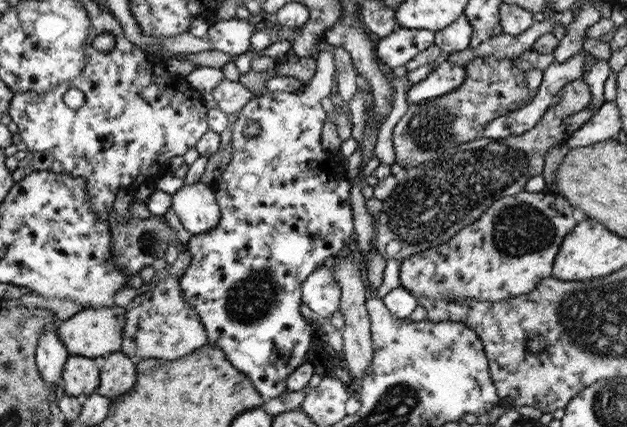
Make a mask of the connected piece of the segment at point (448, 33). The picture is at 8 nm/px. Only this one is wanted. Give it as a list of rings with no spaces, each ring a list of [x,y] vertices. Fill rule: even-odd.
[[[459,16],[446,28],[435,31],[434,44],[450,54],[463,51],[469,47],[473,30],[467,16]]]

